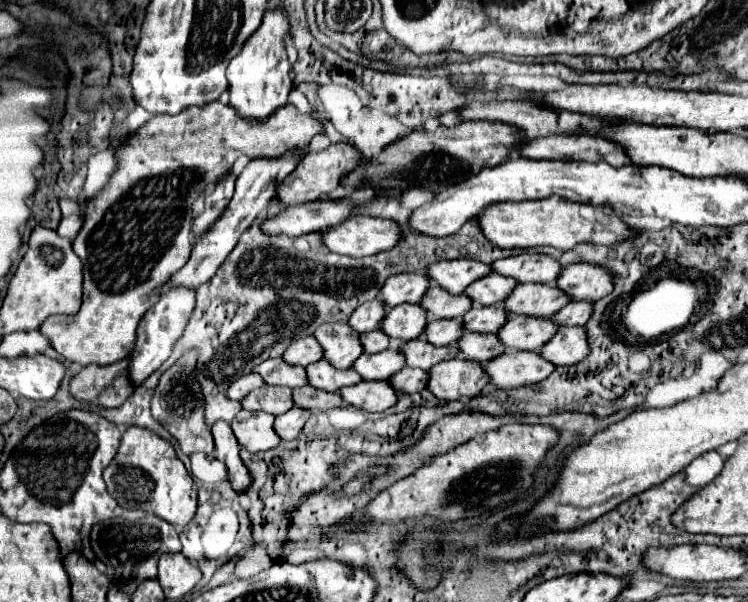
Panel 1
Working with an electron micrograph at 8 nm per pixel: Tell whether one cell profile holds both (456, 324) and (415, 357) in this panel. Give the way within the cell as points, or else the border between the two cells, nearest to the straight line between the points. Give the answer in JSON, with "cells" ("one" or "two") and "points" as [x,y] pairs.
{"cells":"two","points":[[422,337],[426,341],[432,343],[432,345],[436,345],[436,347],[451,345],[455,342],[458,342]]}

